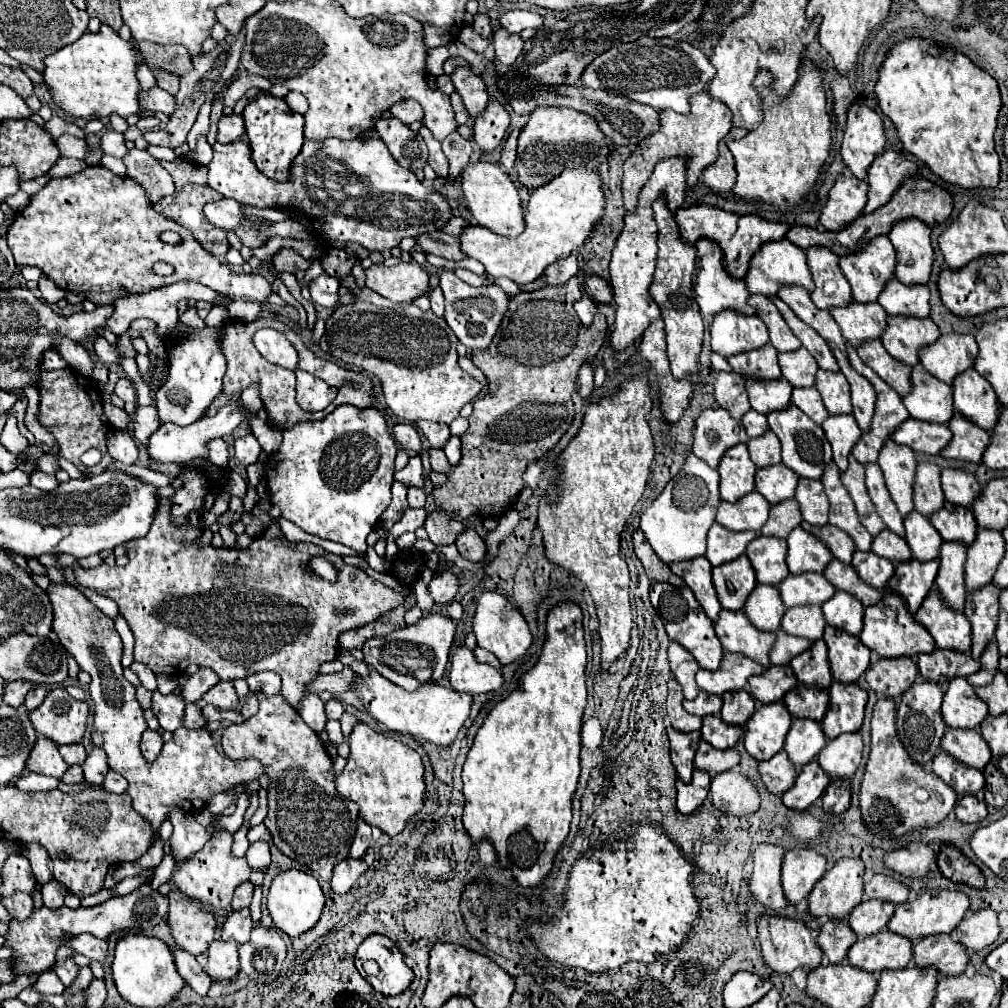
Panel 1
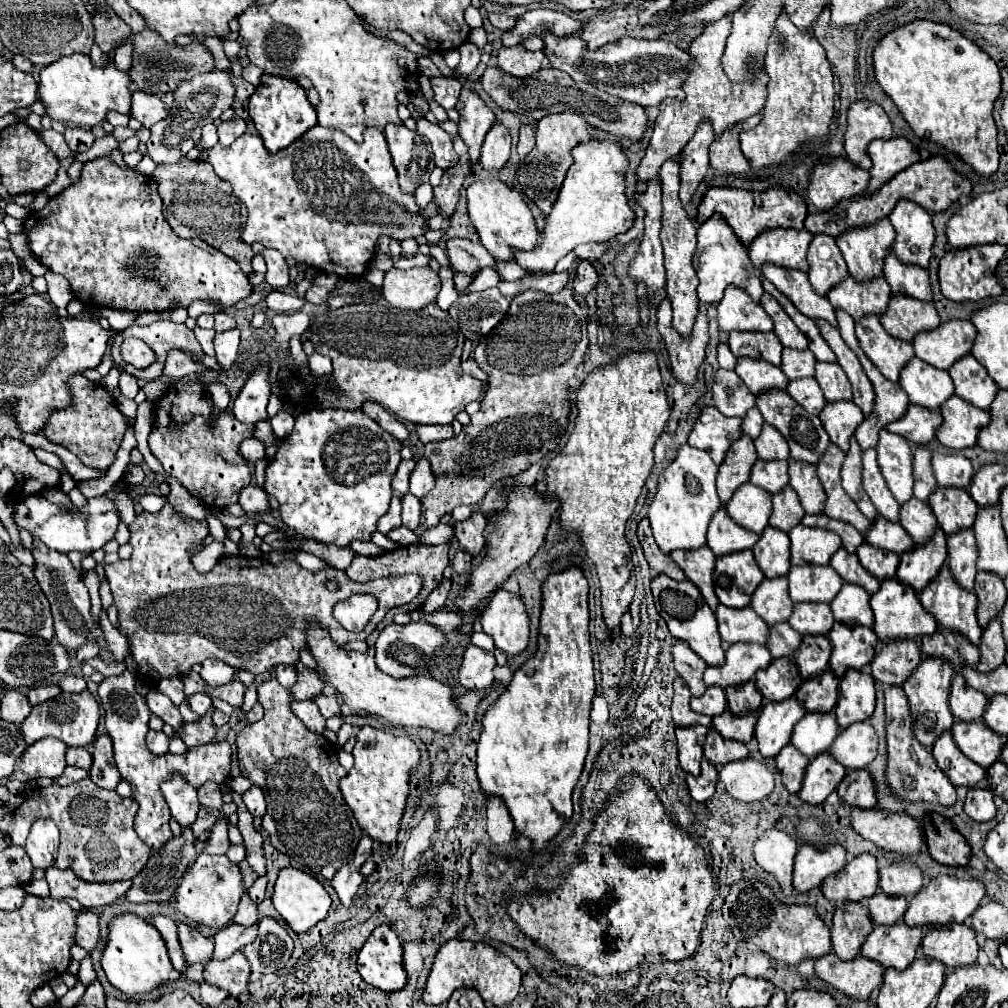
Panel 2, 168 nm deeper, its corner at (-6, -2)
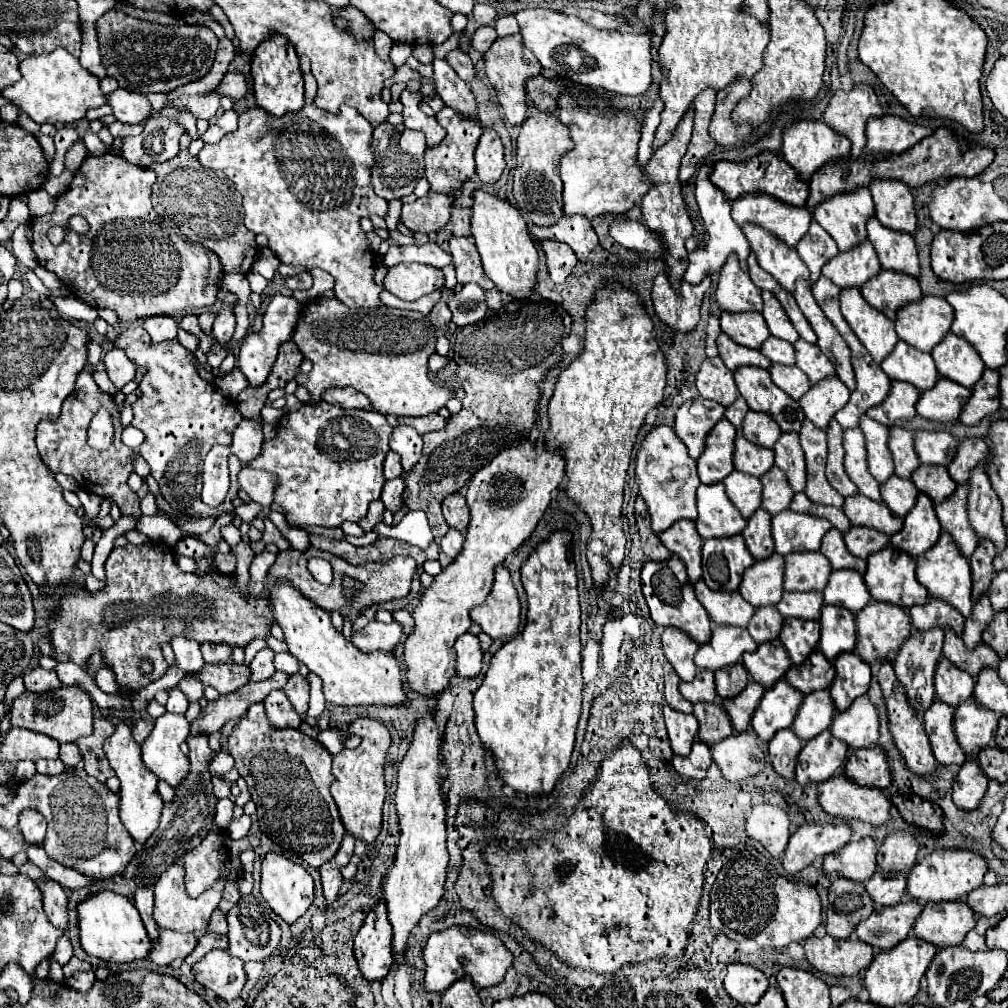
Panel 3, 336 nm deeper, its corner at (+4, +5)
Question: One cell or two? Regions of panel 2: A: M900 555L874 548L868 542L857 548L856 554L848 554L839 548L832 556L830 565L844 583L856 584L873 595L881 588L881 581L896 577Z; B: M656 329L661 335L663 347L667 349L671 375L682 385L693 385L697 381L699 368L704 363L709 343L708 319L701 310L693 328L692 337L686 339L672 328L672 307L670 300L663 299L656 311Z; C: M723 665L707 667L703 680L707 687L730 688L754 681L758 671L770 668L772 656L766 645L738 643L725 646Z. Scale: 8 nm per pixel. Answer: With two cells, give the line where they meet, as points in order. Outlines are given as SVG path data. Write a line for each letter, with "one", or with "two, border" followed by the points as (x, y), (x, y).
A: two, border (856, 554), (858, 561), (880, 581)
B: one
C: one

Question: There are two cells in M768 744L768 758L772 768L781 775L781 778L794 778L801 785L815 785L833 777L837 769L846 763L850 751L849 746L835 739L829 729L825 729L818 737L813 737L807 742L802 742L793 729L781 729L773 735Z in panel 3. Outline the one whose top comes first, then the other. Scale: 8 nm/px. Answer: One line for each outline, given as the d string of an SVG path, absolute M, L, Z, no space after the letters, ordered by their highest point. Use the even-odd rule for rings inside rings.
M781 729L768 742L768 758L772 768L781 778L793 779L796 776L797 756L804 742L797 737L793 729Z
M825 729L818 737L804 742L797 756L794 779L801 785L827 781L846 763L849 751L845 742L835 739L829 729Z

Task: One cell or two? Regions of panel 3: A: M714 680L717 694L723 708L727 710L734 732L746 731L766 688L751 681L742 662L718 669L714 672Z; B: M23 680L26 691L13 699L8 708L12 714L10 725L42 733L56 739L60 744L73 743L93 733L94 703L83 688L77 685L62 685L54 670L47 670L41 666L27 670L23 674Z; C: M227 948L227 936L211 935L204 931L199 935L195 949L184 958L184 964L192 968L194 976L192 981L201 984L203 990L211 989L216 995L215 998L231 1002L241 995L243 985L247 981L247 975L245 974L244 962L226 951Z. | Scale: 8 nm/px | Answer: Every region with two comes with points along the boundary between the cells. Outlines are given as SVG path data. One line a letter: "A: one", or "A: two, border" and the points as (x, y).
A: two, border (750, 680), (734, 696), (721, 699)
B: two, border (62, 685), (45, 691), (26, 690)
C: two, border (225, 950), (223, 948), (213, 948), (195, 964), (190, 966)

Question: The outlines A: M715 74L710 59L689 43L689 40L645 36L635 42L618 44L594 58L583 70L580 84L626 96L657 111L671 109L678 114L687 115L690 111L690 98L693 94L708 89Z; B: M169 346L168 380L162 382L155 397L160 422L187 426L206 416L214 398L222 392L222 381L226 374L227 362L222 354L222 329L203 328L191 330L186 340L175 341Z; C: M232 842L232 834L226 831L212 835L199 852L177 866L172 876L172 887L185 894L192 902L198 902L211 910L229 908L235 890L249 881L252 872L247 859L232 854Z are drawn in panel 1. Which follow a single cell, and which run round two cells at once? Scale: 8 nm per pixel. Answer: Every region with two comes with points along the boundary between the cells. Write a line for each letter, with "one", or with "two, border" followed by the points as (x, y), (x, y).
A: one
B: one
C: one

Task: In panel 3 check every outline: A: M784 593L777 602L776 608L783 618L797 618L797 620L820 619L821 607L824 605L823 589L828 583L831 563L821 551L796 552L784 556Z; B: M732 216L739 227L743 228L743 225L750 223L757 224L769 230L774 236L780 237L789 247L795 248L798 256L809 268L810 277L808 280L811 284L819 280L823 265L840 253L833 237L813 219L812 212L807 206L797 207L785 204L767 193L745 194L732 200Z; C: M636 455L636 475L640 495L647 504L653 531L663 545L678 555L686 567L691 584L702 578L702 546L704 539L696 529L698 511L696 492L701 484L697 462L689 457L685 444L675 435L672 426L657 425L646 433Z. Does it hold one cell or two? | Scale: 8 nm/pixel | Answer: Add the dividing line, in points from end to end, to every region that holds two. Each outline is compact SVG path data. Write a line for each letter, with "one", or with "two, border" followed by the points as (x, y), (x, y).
A: two, border (784, 591), (803, 591), (821, 591)
B: two, border (812, 218), (806, 233), (796, 243), (795, 247)
C: two, border (694, 521), (688, 518), (679, 519), (658, 534)

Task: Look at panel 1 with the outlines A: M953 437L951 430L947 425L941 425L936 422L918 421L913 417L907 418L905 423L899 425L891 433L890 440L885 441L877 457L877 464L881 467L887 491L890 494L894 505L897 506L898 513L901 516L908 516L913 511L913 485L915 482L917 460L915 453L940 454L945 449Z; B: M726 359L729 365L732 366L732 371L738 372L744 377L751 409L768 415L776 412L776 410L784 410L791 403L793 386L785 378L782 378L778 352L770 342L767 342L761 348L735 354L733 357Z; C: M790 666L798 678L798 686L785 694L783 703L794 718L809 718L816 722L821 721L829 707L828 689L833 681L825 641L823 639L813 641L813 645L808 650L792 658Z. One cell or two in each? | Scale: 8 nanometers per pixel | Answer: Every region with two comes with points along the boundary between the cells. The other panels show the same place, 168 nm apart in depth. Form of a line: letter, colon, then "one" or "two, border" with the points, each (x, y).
A: two, border (890, 440), (893, 439), (898, 443), (907, 445), (914, 453)
B: two, border (744, 377), (756, 377), (759, 380), (781, 377)
C: two, border (798, 683), (802, 682), (807, 685), (825, 687), (827, 689)

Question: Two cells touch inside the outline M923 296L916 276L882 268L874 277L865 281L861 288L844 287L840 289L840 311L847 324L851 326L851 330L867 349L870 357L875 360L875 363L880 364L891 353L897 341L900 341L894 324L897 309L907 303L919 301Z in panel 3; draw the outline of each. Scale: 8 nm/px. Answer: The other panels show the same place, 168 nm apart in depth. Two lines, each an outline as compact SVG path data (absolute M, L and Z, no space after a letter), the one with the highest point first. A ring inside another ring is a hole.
M885 268L865 281L860 293L869 306L885 313L892 320L896 319L897 309L924 296L916 276Z
M844 287L840 289L839 301L843 318L851 326L851 330L857 335L865 349L867 349L870 357L875 360L875 363L880 364L891 353L897 341L900 341L899 336L895 332L894 320L878 309L869 306L858 287Z

